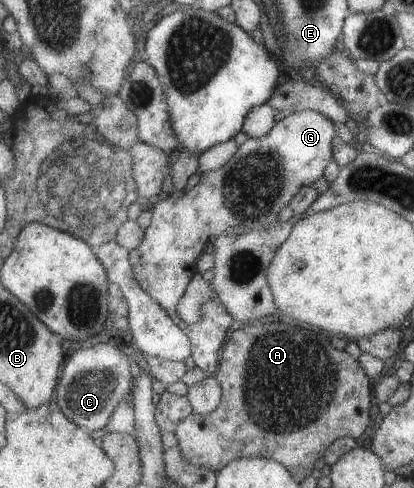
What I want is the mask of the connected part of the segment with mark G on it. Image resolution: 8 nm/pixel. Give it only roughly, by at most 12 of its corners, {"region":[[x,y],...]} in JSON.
{"region":[[295,111],[157,202],[136,279],[213,375],[234,316],[178,304],[207,242],[267,230],[334,160],[334,122]]}

